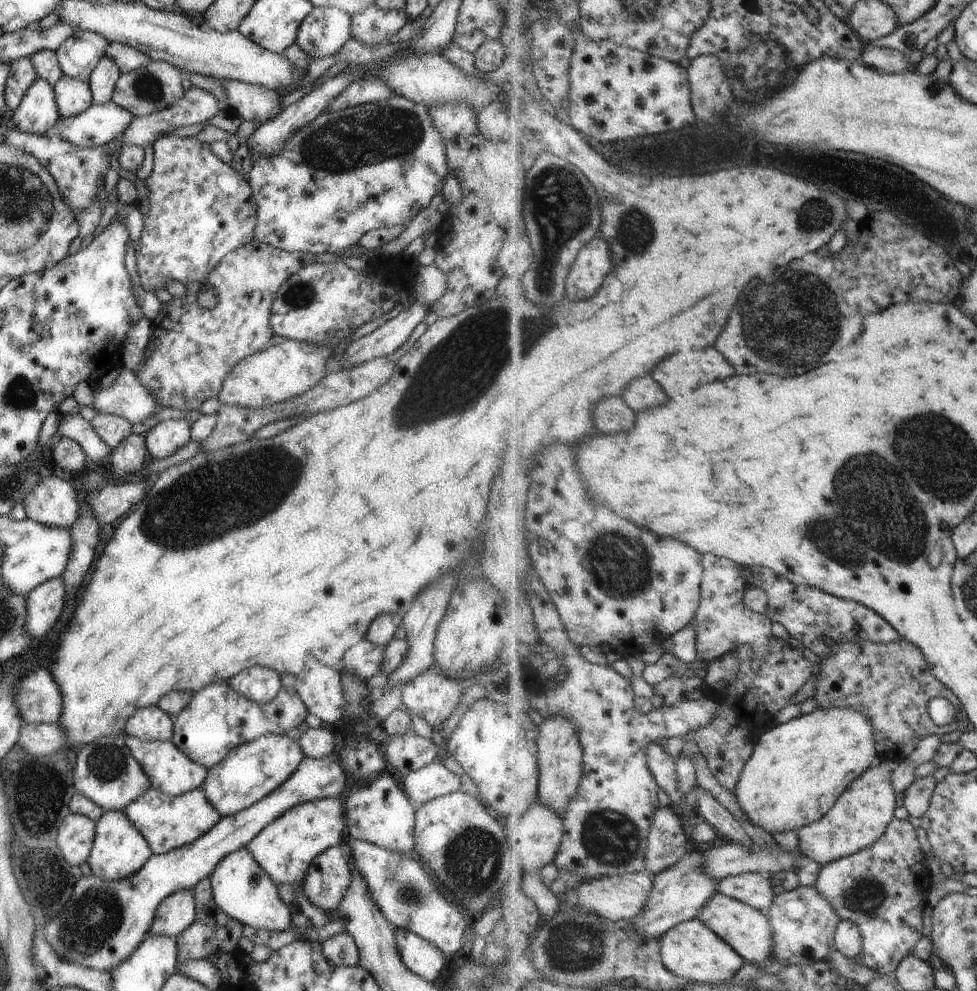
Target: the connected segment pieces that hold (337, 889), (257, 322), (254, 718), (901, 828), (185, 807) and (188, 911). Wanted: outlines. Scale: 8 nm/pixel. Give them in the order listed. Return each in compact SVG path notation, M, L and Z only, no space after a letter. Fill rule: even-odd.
M339 844L318 854L309 865L302 891L321 910L337 909L350 881L350 868Z
M255 238L225 254L203 281L187 283L184 295L172 296L171 300L160 304L158 313L150 320L151 333L142 356L143 363L134 372L137 382L152 393L159 407L169 406L183 412L198 410L201 402L216 396L225 375L238 360L260 353L270 346L273 334L268 320L277 289L288 276L296 273L297 269L313 264L318 259L319 257L309 253L276 249ZM205 282L215 288L218 298L217 304L211 309L201 308L195 301L199 288Z
M221 681L192 694L185 708L173 718L170 740L189 760L208 769L240 744L267 733L285 735L289 729L297 727L307 714L306 706L292 687L281 687L270 701L257 704Z
M910 817L894 818L889 823L886 833L872 847L826 864L820 869L814 884L821 896L834 906L841 920L854 922L860 928L863 937L860 958L867 967L881 975L895 973L897 967L911 956L917 942L924 937L923 910L929 906L925 897L933 878L927 870L925 856L915 832L916 827L917 822Z
M200 786L174 797L149 788L126 804L121 811L145 839L153 855L160 855L193 842L221 818L206 800Z
M192 889L168 894L159 902L147 935L176 937L194 919L194 896Z

